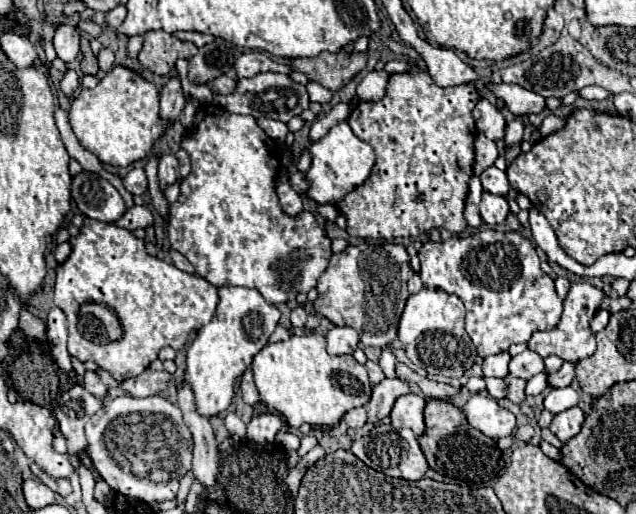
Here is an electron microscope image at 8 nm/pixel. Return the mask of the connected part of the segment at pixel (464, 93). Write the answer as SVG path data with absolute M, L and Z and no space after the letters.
M413 71L391 75L387 93L377 103L359 103L353 107L347 123L353 133L367 141L375 153L377 161L369 179L349 191L343 199L335 203L337 211L347 219L347 233L363 239L417 239L417 235L433 229L445 227L451 233L461 233L467 227L463 217L463 205L467 197L467 183L473 175L473 141L477 135L473 121L473 107L479 101L473 83L457 87L437 87L427 71Z

